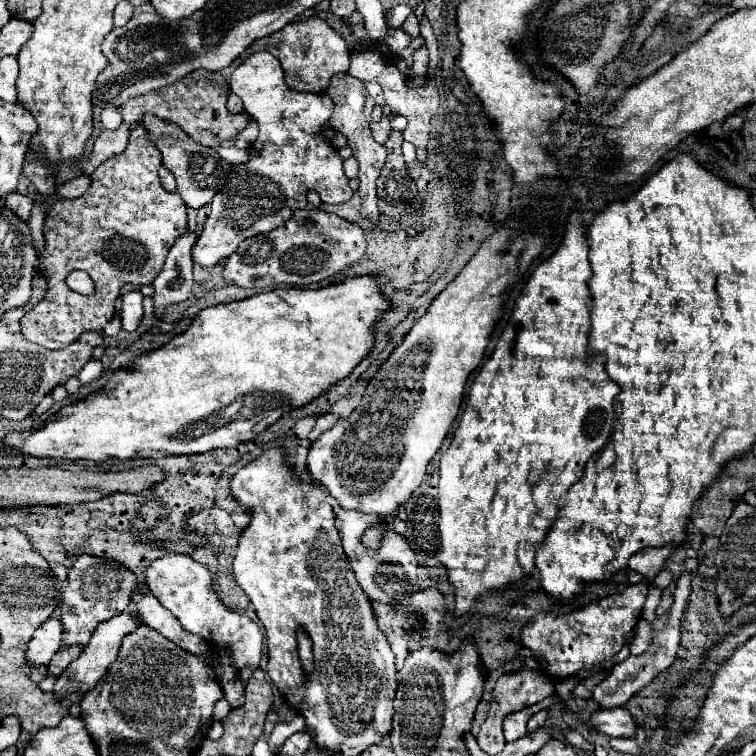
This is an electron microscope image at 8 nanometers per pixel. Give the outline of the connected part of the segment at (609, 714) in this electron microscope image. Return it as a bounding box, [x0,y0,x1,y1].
[592,707,638,737]

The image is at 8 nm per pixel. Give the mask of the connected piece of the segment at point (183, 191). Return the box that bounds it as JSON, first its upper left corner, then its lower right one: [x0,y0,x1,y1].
[142,115,230,209]

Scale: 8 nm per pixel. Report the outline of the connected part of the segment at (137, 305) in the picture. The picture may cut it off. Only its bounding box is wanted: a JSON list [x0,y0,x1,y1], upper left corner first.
[122,291,142,331]

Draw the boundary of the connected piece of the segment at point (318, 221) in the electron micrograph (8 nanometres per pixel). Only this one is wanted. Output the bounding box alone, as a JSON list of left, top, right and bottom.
[224,207,366,287]

